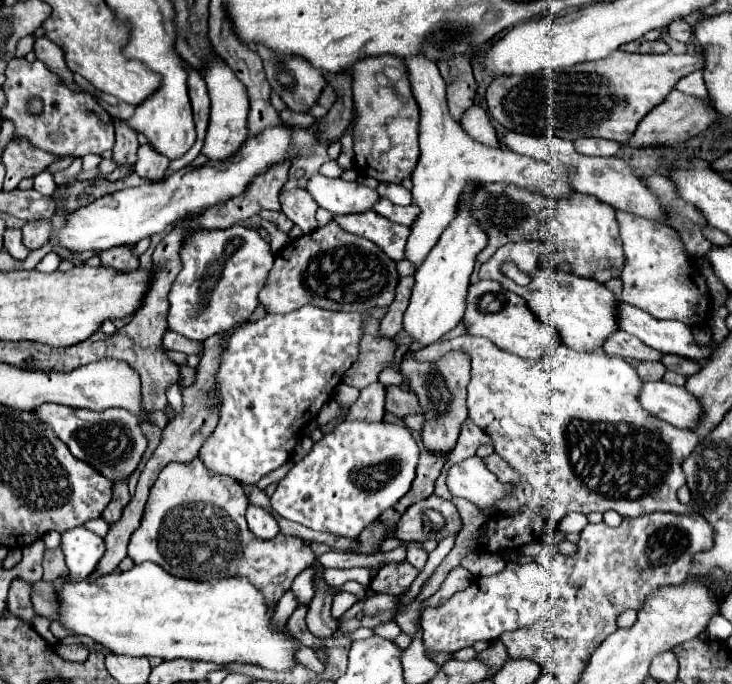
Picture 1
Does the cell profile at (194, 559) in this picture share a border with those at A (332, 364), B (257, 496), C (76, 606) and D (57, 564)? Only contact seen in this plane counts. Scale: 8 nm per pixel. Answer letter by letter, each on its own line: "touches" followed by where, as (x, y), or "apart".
A: touches (218, 473)
B: touches (245, 494)
C: touches (210, 579)
D: apart

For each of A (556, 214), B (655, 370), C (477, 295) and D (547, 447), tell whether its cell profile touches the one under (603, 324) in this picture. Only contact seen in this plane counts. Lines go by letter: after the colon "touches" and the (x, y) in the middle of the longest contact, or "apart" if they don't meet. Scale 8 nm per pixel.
A: touches (519, 241)
B: apart
C: touches (526, 305)
D: touches (579, 351)

